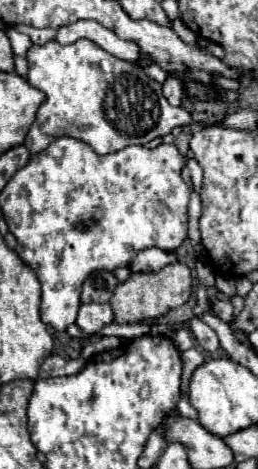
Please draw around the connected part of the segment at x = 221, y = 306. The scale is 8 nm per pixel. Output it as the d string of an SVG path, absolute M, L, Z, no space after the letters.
M225 299L225 301L215 301L213 307L211 307L211 311L213 311L213 315L217 315L217 317L219 317L221 321L225 321L225 323L229 323L231 317L233 317L233 305L231 305L229 299Z

